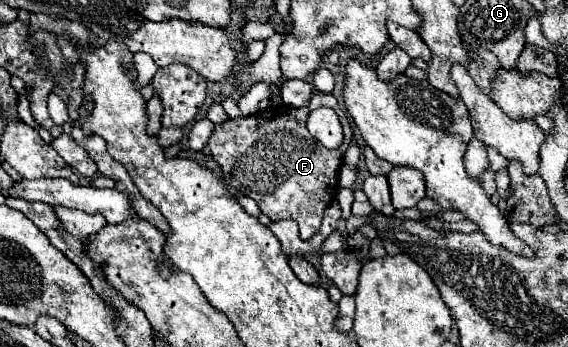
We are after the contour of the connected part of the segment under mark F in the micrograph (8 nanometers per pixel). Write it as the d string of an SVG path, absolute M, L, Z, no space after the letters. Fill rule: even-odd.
M318 91L308 107L296 109L288 105L272 105L256 115L228 119L220 125L214 125L208 147L212 157L222 167L226 185L254 199L258 209L268 215L270 221L294 219L300 225L300 237L310 239L320 229L324 209L334 201L340 189L338 171L350 139L352 127L346 113L338 107L336 97ZM316 107L332 107L342 121L344 145L340 145L336 151L320 145L306 129L306 119Z

